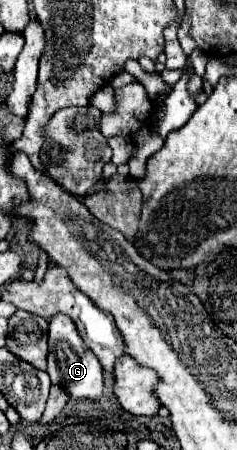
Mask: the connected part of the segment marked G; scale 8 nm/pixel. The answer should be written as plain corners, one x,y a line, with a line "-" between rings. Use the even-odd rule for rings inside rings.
55,315
49,321
49,359
47,359
47,373
51,383
61,387
71,399
101,399
105,383
103,383
103,369
93,355
93,351
83,343
79,337
75,323
67,315

